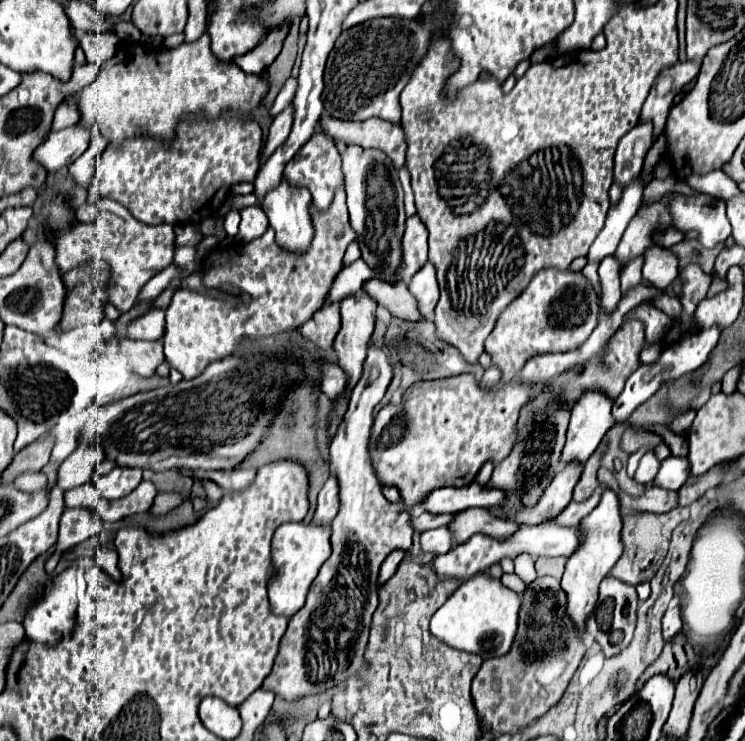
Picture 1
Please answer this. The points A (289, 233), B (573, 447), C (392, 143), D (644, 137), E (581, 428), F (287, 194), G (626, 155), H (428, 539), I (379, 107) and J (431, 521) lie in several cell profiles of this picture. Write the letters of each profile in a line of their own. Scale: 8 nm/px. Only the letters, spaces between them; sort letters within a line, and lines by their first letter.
A F
B E
C
D G
H
I
J

